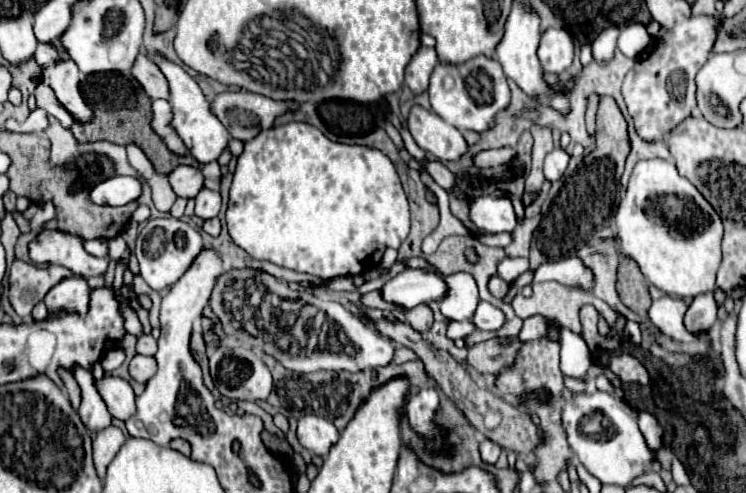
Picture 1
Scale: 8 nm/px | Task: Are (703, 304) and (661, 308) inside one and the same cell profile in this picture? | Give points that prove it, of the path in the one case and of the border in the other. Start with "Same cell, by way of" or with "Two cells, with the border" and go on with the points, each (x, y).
Two cells, with the border (688, 301), (686, 314), (683, 314), (683, 326), (687, 329), (687, 332), (690, 332), (691, 336), (695, 336), (697, 340)

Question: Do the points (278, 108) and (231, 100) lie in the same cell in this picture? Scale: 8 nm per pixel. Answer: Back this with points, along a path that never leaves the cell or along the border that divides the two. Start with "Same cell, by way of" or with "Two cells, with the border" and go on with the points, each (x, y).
Same cell, by way of (242, 103)

